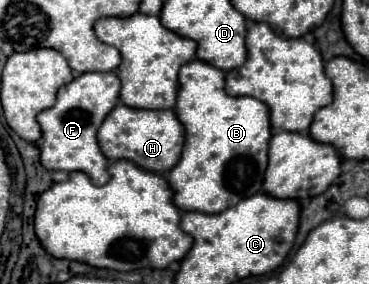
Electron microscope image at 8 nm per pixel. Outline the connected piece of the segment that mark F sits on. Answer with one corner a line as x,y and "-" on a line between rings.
113,71
109,73
83,73
71,83
59,89
57,101
53,107
37,115
43,137
39,141
41,165
55,171
81,171
91,177
95,185
105,185
109,181
107,159
97,145
97,129
101,127
107,113
117,105
119,97
119,79

